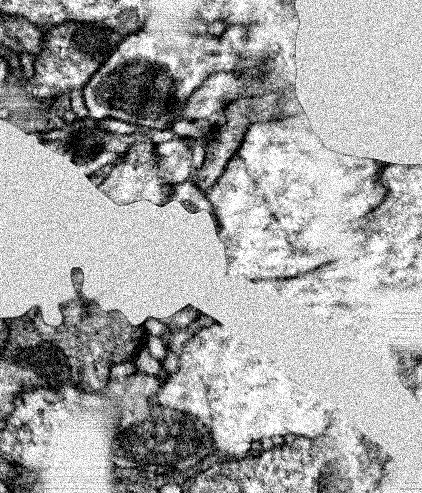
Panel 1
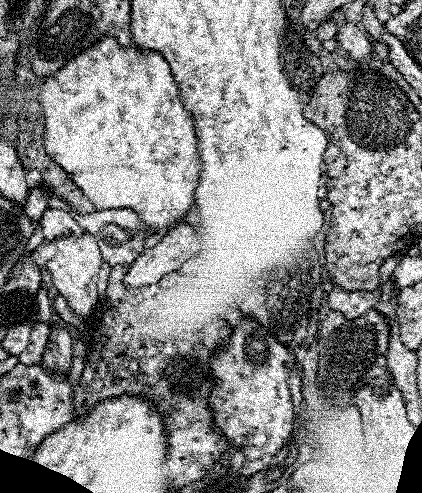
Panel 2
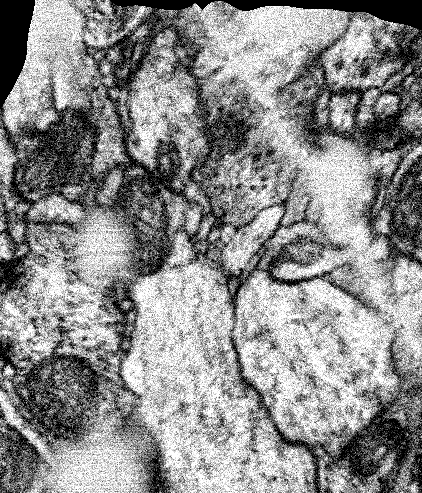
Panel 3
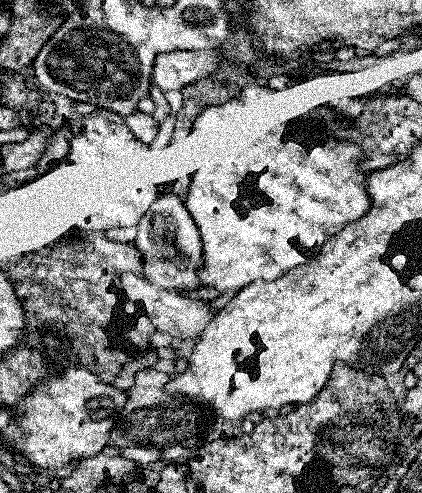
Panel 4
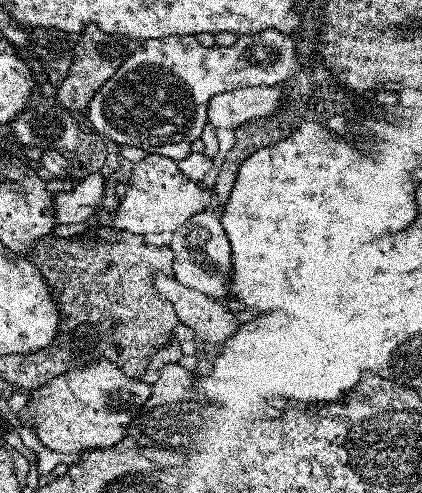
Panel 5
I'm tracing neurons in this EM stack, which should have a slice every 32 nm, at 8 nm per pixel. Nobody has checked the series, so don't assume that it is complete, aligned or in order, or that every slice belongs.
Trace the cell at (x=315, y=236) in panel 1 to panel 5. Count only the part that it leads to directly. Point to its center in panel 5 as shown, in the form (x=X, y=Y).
(x=303, y=214)

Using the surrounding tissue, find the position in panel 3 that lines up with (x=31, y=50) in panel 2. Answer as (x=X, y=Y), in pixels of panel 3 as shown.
(x=405, y=426)

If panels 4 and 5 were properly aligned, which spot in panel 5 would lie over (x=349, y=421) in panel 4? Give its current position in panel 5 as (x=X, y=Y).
(x=382, y=423)

